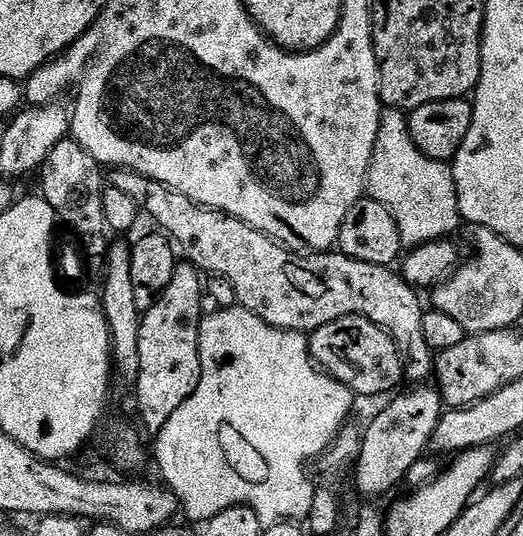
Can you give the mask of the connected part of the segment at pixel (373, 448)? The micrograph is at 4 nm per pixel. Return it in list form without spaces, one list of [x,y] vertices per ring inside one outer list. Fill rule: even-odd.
[[[417,386],[409,391],[413,392],[394,395],[387,410],[365,430],[362,450],[355,461],[357,492],[361,496],[385,496],[396,484],[404,485],[411,466],[430,451],[443,411],[441,394],[433,386]]]

